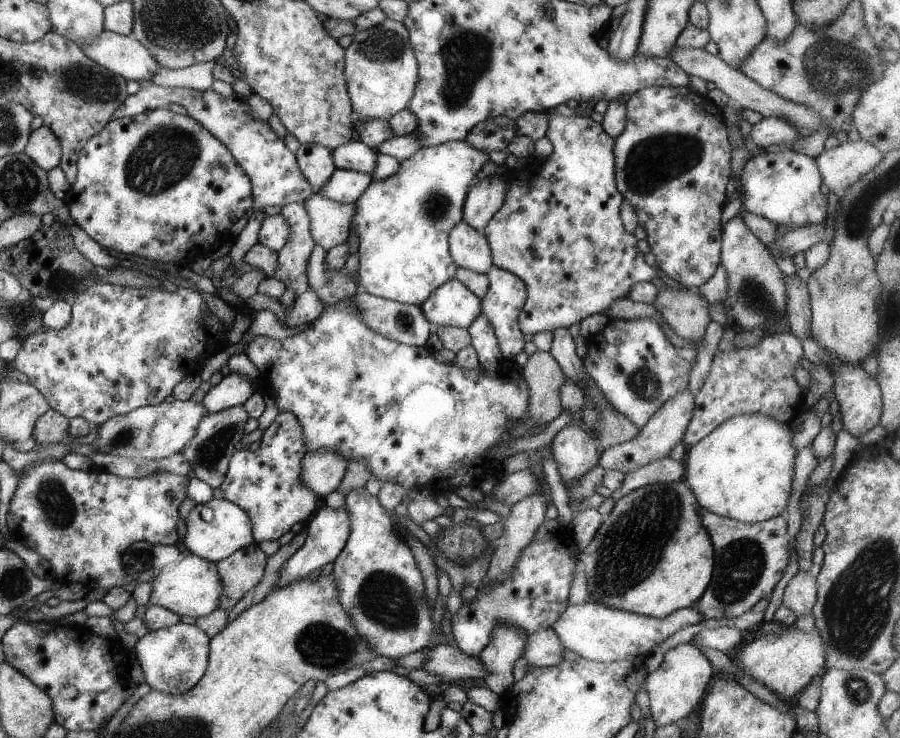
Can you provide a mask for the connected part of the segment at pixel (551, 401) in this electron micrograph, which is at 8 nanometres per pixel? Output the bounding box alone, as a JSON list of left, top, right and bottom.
[521,350,566,429]

